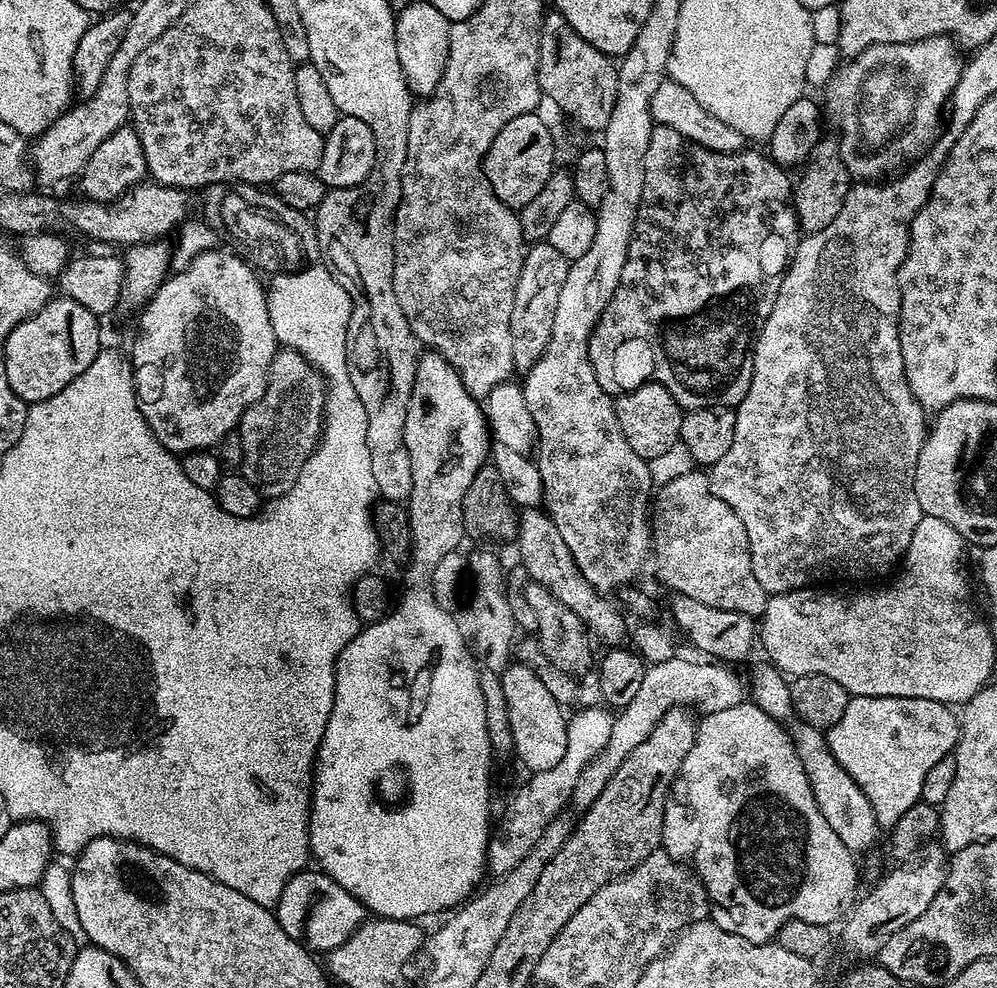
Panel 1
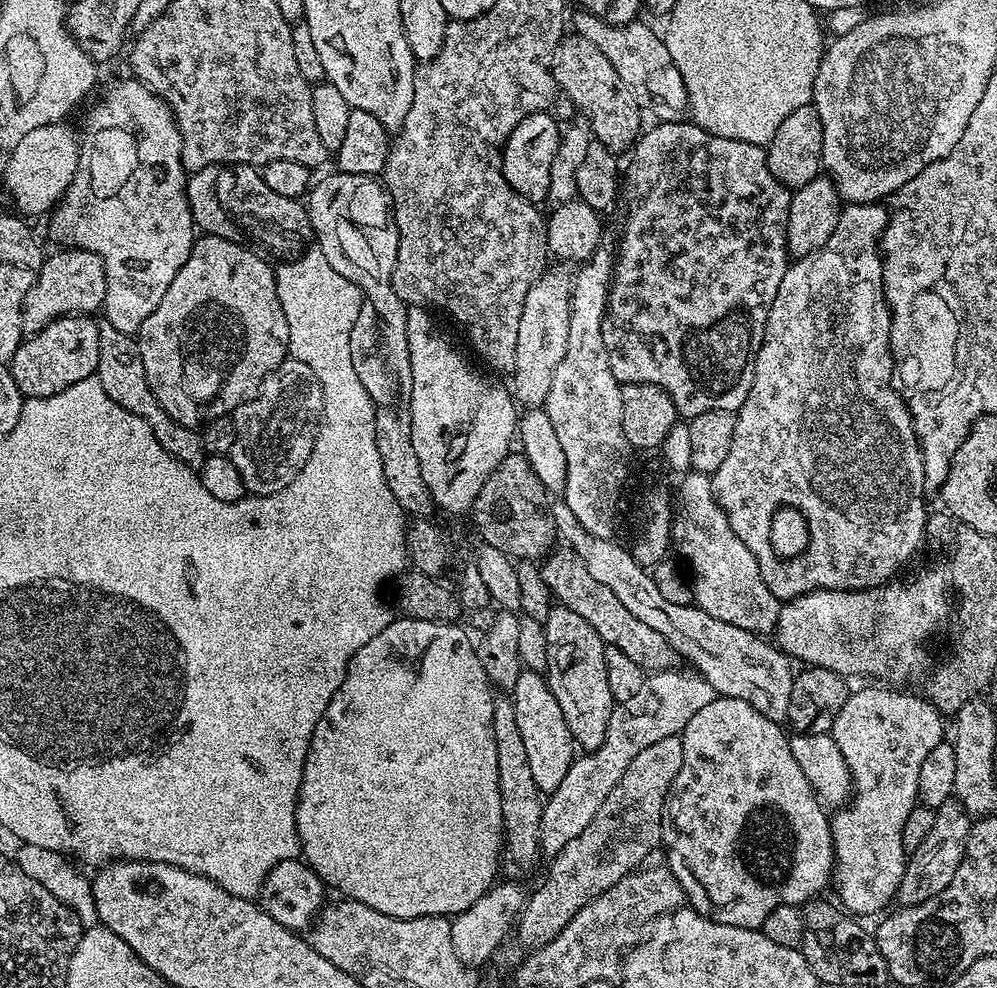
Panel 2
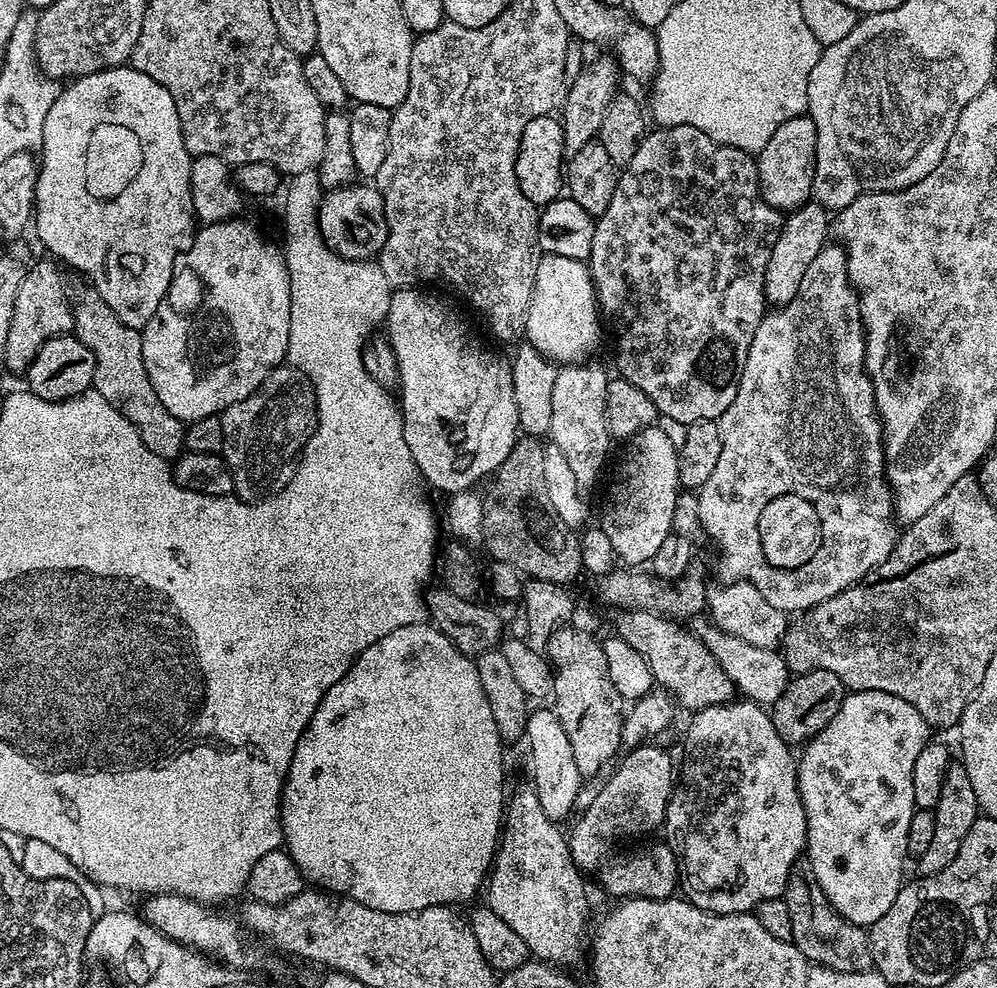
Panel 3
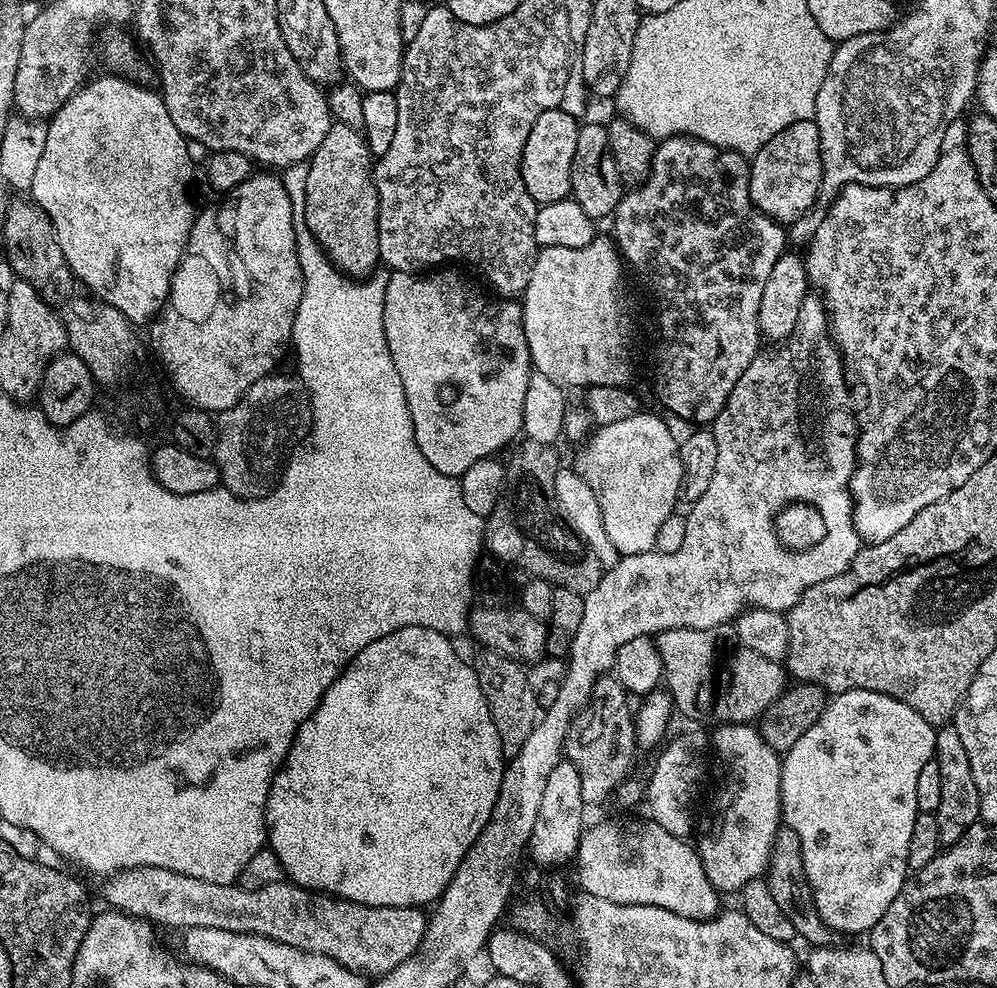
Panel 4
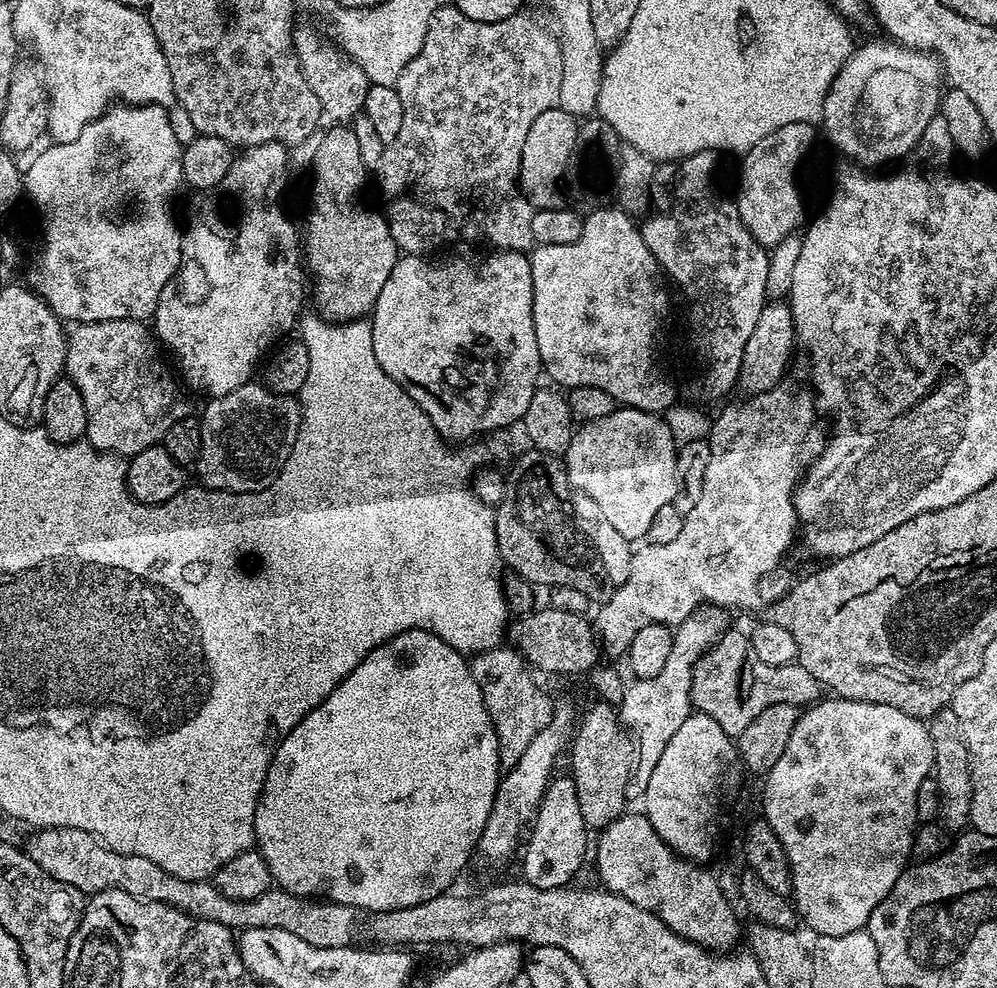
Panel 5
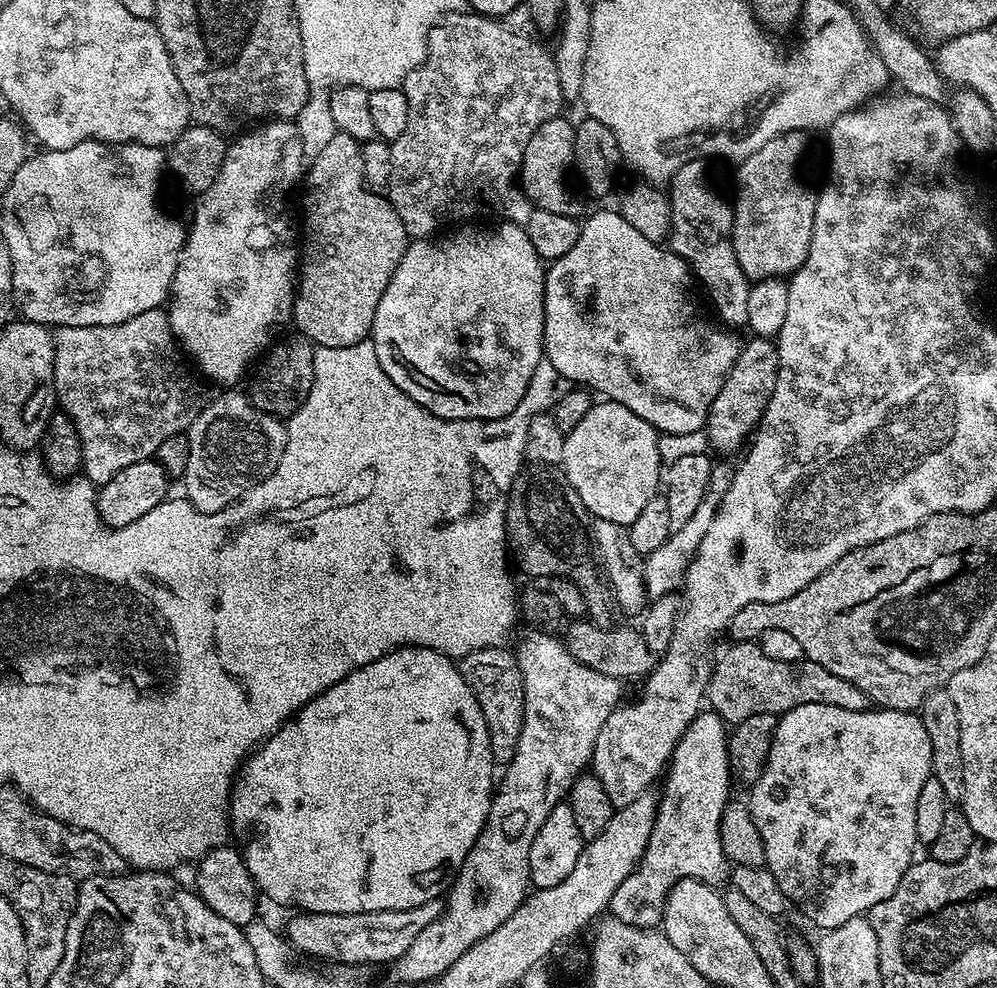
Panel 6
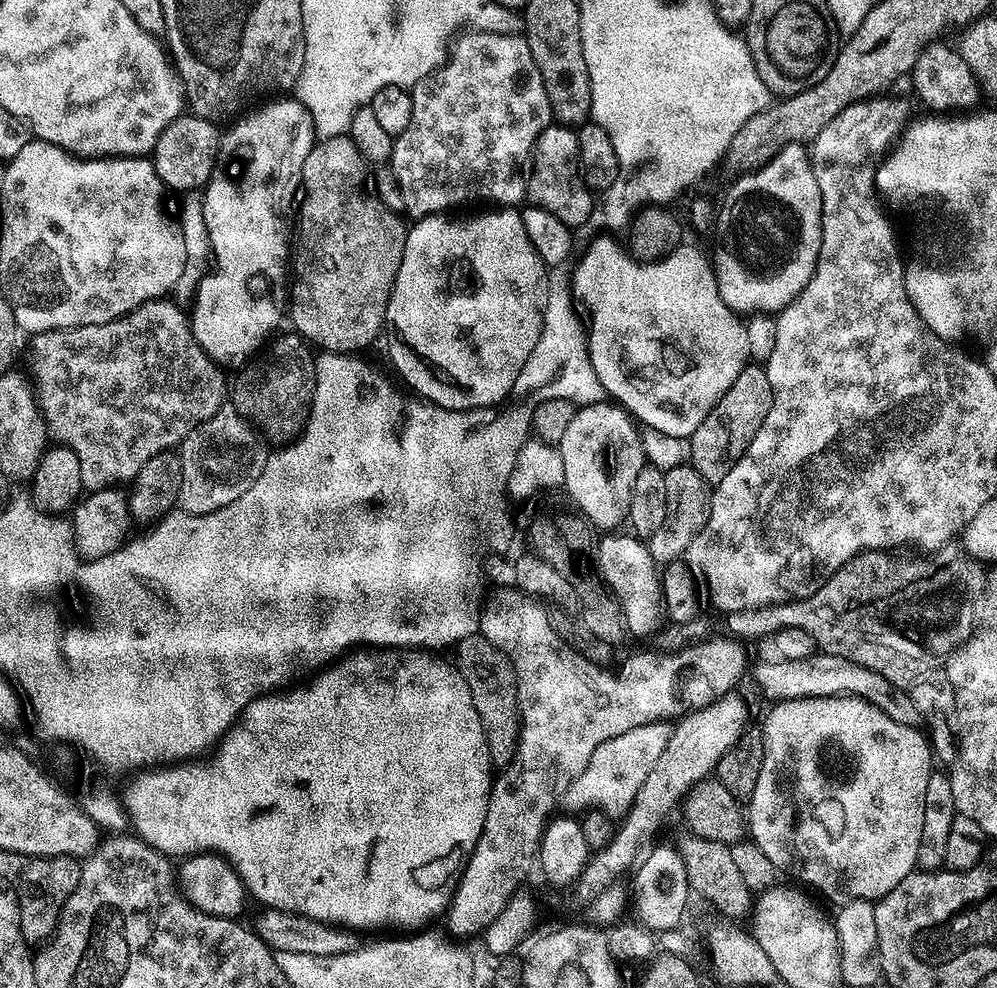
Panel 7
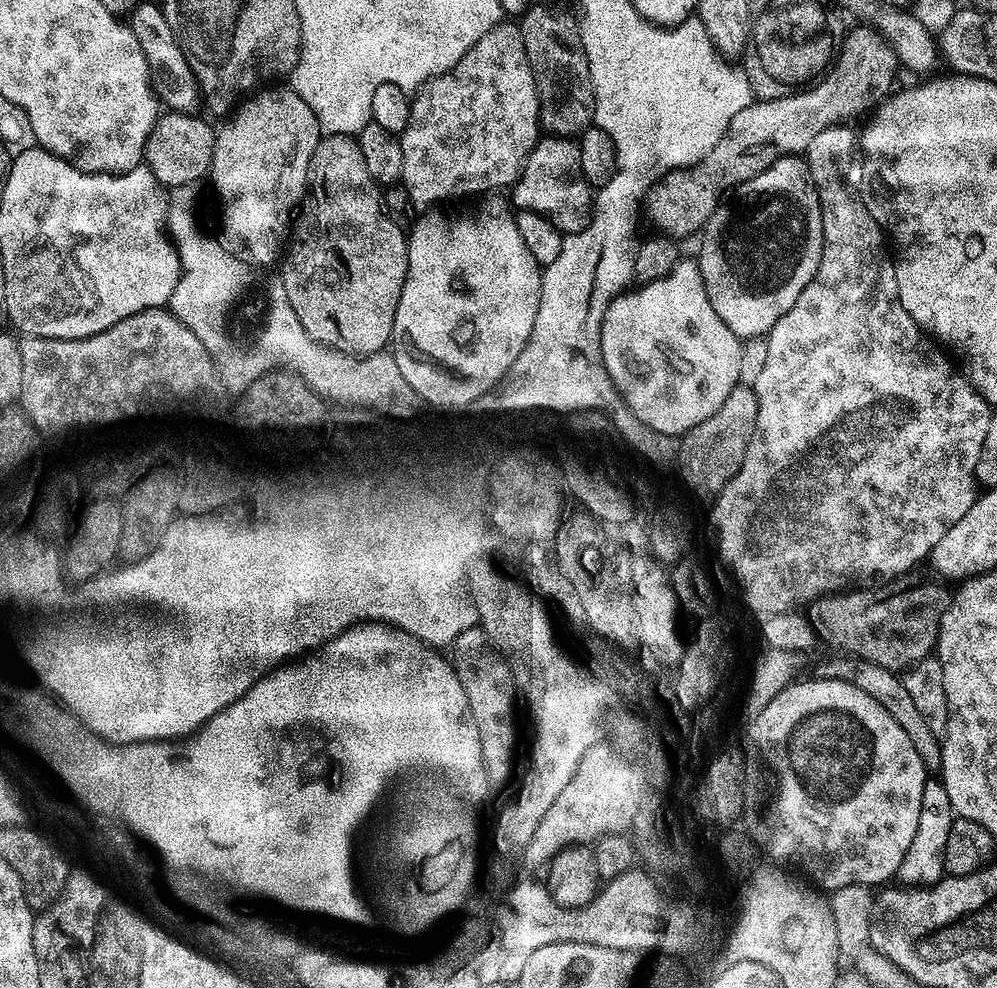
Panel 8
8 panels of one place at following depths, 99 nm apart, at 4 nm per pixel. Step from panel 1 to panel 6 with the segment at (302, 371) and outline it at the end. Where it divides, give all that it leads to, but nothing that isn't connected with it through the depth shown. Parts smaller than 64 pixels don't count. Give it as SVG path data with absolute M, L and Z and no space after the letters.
M224 390L221 396L207 401L194 422L187 428L188 453L186 470L182 477L183 495L196 507L197 512L217 512L240 499L254 486L258 486L278 466L286 446L288 429L279 416L258 410L243 391Z

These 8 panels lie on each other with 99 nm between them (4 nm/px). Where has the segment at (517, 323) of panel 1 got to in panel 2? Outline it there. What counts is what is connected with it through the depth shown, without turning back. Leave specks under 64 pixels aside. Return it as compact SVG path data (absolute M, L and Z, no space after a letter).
M549 266L530 286L526 302L522 304L522 319L518 322L518 347L514 353L514 370L510 374L510 391L517 405L525 409L538 408L550 392L550 382L558 362L566 356L566 342L570 334L568 315L572 301L572 282L574 279L567 267Z

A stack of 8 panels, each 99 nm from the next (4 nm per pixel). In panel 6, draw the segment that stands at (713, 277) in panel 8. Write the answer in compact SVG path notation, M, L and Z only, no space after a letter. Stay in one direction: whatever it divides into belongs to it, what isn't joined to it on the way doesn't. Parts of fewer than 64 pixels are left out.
M804 130L784 132L770 138L762 150L754 150L750 158L739 161L736 172L736 197L731 197L732 245L738 258L738 266L747 274L749 281L788 278L796 272L810 250L810 238L814 234L814 210L816 197L804 185L804 163L808 160L808 136Z

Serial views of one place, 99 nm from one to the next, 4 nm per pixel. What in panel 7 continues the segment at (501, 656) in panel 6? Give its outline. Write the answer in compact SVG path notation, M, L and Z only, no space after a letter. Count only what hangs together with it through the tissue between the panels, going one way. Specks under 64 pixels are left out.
M483 634L462 638L454 645L455 652L454 667L462 674L466 686L470 686L470 698L474 698L474 710L478 710L478 718L482 718L492 763L496 766L508 764L520 741L520 703L516 700L516 675L512 664Z

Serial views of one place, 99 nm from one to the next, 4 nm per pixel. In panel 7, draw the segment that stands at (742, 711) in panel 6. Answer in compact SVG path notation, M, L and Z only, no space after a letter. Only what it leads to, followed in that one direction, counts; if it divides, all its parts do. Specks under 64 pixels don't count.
M813 654L801 660L764 660L756 668L756 684L768 702L797 700L798 698L826 698L827 696L856 696L880 708L888 717L902 725L919 727L923 720L914 709L911 699L894 699L893 689L877 672L859 667L837 656Z

